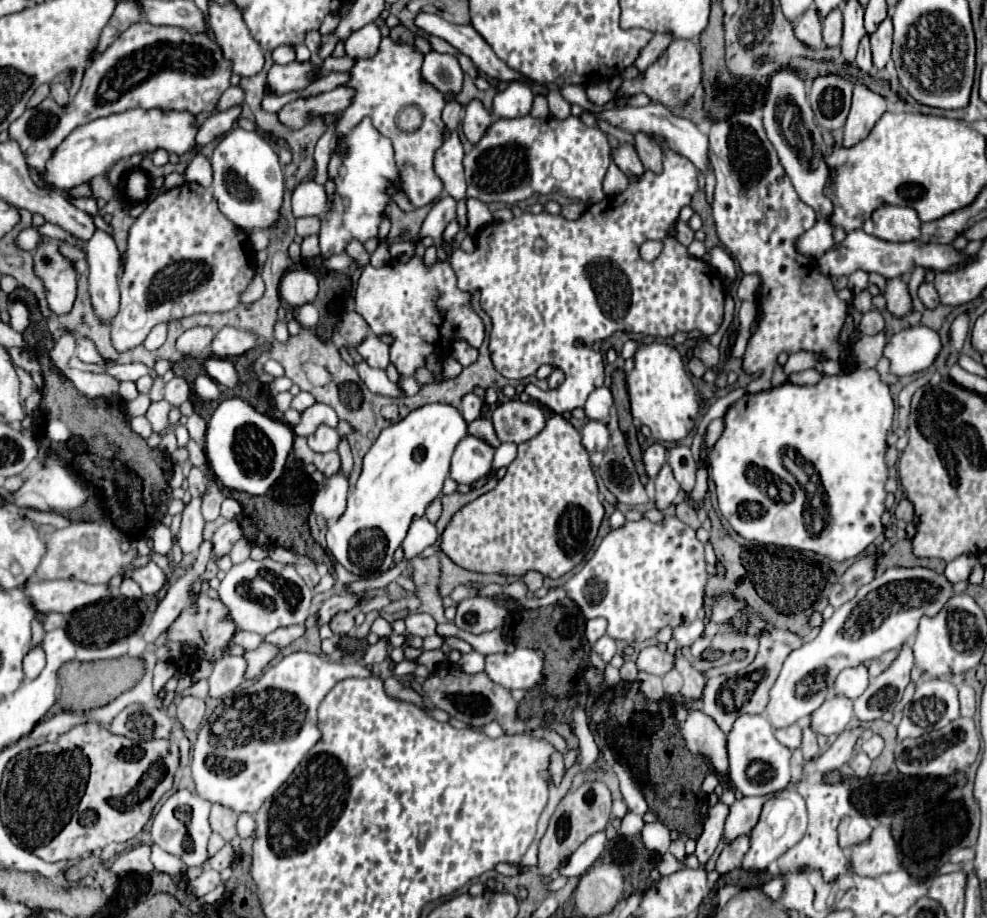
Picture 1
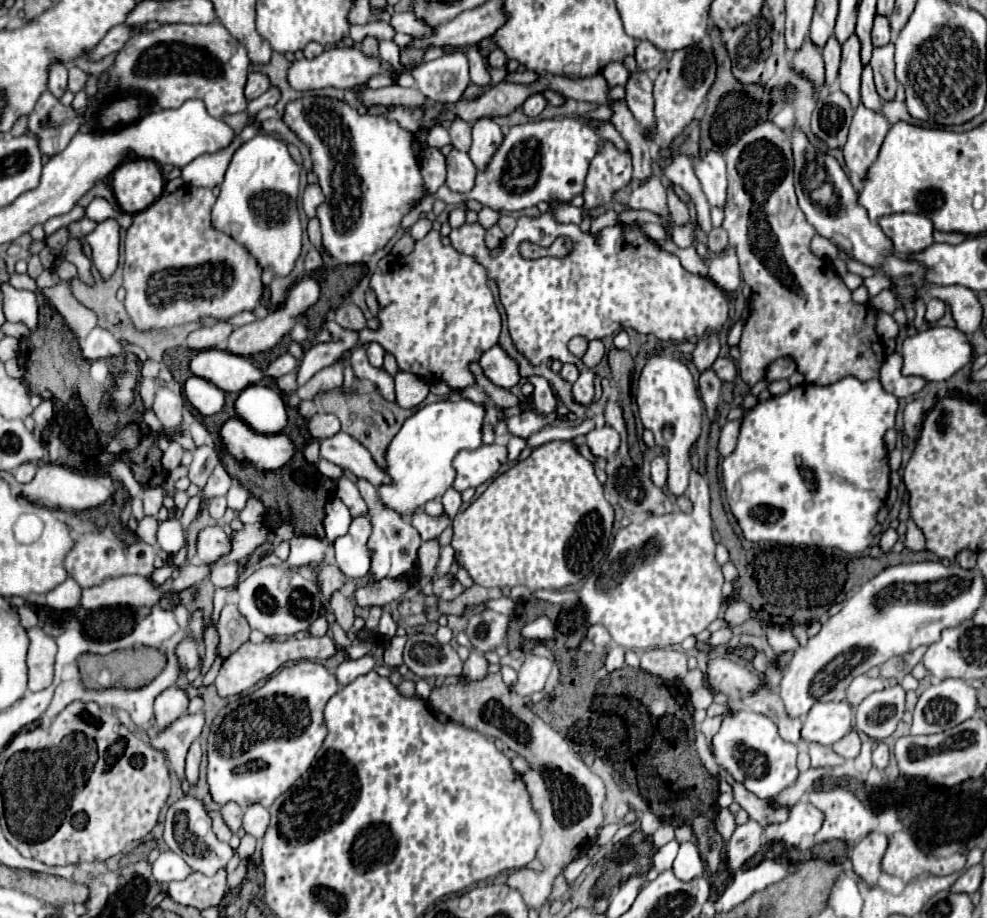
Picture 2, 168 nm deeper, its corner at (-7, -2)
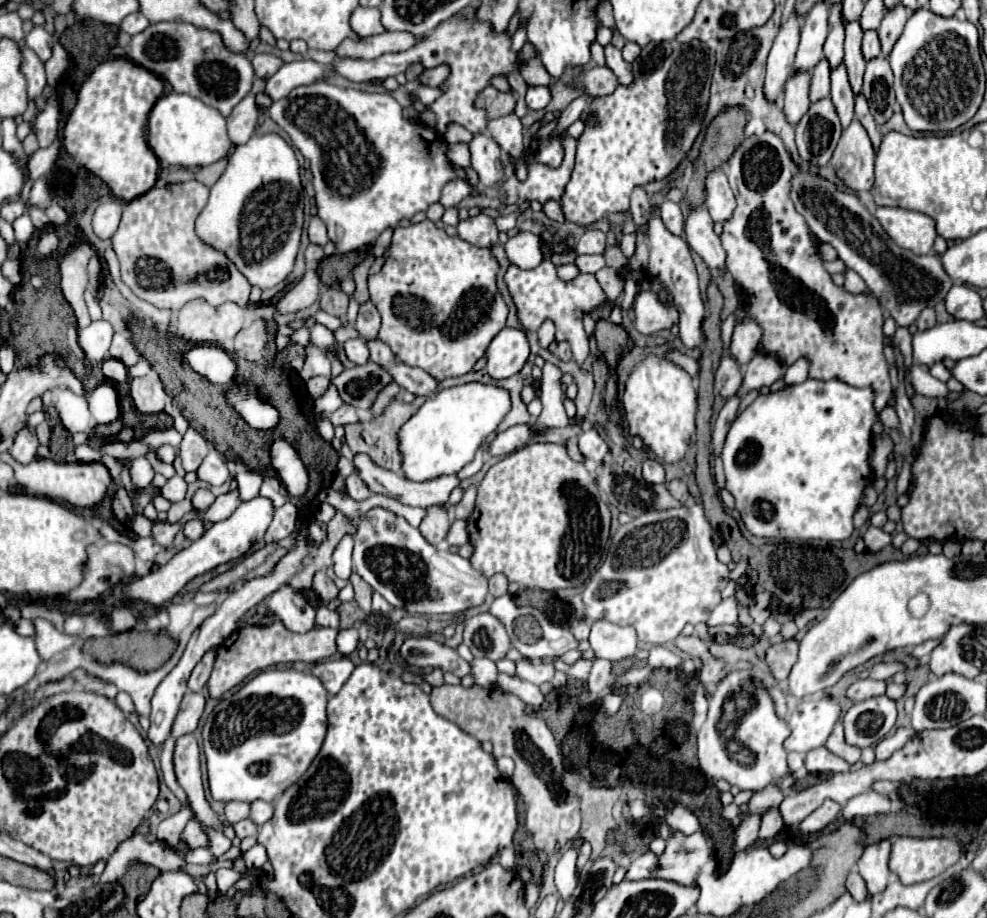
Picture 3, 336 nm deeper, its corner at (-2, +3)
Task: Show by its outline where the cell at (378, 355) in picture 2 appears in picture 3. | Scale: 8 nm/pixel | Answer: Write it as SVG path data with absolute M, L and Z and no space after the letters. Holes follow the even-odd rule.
M350 339L342 343L344 353L348 357L348 361L352 361L354 365L364 365L368 361L368 347L364 343L364 339Z

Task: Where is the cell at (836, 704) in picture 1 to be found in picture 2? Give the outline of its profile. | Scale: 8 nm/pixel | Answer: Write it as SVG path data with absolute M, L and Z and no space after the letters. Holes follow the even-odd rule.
M821 702L809 710L801 728L801 738L805 742L831 746L851 730L853 708L847 702Z

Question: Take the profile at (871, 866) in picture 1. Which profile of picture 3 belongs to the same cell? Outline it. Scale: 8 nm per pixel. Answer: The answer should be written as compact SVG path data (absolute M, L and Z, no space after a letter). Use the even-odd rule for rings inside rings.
M898 837L892 845L890 867L904 885L938 877L960 859L960 845L954 839Z

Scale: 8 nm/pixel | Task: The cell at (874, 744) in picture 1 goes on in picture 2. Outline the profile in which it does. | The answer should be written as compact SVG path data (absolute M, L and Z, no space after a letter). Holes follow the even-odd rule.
M879 742L875 748L873 748L873 764L877 768L885 768L887 762L889 762L889 756L891 756L891 750L885 742Z

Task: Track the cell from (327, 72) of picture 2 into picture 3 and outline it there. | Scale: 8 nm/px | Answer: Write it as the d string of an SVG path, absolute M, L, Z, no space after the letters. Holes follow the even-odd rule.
M466 7L452 19L440 23L430 35L426 35L422 41L418 41L414 47L400 51L400 53L384 53L376 59L338 59L334 63L338 75L354 81L354 83L364 83L364 81L374 81L374 79L386 79L386 77L396 77L398 73L406 71L408 65L412 63L422 63L424 69L432 69L436 65L448 65L450 75L448 79L440 85L440 99L430 105L430 109L436 113L438 123L436 131L440 135L444 133L446 125L450 121L460 123L468 131L482 133L488 127L488 117L486 111L474 105L474 99L490 85L490 79L496 75L508 75L510 71L518 69L520 65L522 51L512 51L512 37L508 31L496 33L490 21L478 21L476 19L476 7Z

